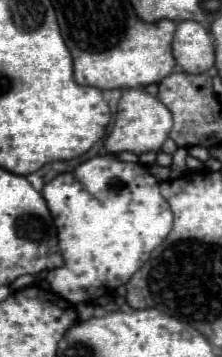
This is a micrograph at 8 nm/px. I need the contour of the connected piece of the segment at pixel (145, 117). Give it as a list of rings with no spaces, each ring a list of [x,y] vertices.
[[[124,89],[120,103],[118,103],[118,113],[114,127],[110,135],[106,137],[106,149],[108,153],[116,155],[120,151],[130,151],[130,153],[148,153],[148,151],[160,151],[164,141],[168,139],[168,133],[172,129],[172,113],[168,111],[166,105],[160,103],[158,97],[146,93],[144,89]]]

